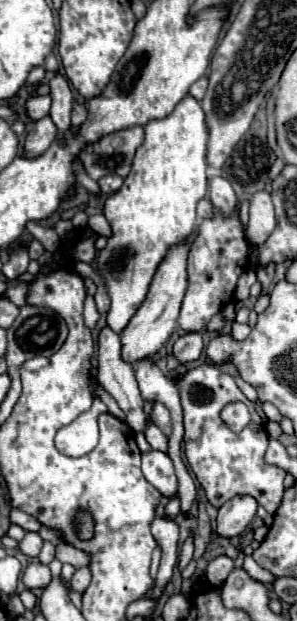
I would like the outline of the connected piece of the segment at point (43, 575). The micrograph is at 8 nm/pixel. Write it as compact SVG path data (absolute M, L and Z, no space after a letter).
M36 562L28 564L28 568L26 568L24 574L22 574L22 582L24 582L30 590L34 590L34 588L46 588L46 586L50 584L50 580L52 580L50 568L48 568L48 566L42 566L40 562L38 562L38 564L36 564Z

